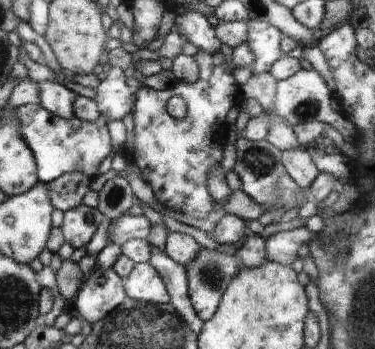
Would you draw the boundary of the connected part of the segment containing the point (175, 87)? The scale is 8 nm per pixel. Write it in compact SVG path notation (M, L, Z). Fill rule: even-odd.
M199 50L194 56L199 67L199 77L195 83L177 81L169 88L162 91L141 85L135 89L136 102L133 112L134 134L132 136L132 149L127 145L126 153L131 155L133 162L139 167L140 174L149 183L155 193L155 198L161 206L190 214L195 218L203 218L215 210L215 200L207 192L207 176L211 170L221 167L223 158L223 142L225 142L225 130L223 120L229 112L229 108L239 105L241 93L235 80L233 80L233 68L229 64L223 52L205 52ZM173 96L183 98L187 106L185 118L177 120L167 112L167 101Z

